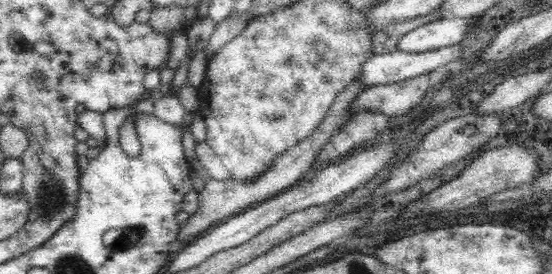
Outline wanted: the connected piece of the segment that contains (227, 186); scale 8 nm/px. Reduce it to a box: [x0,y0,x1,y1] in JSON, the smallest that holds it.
[177,80,364,241]

